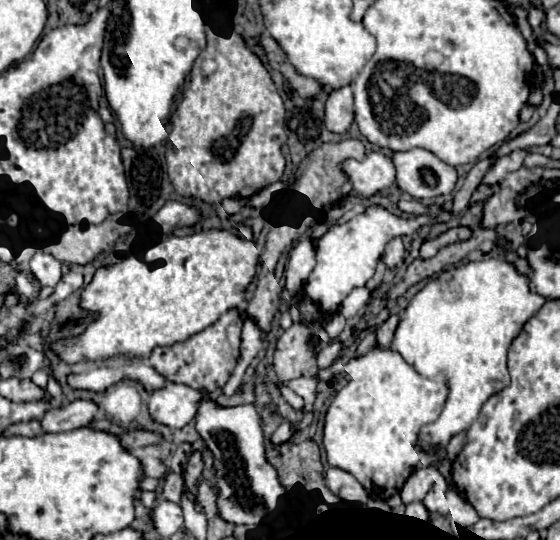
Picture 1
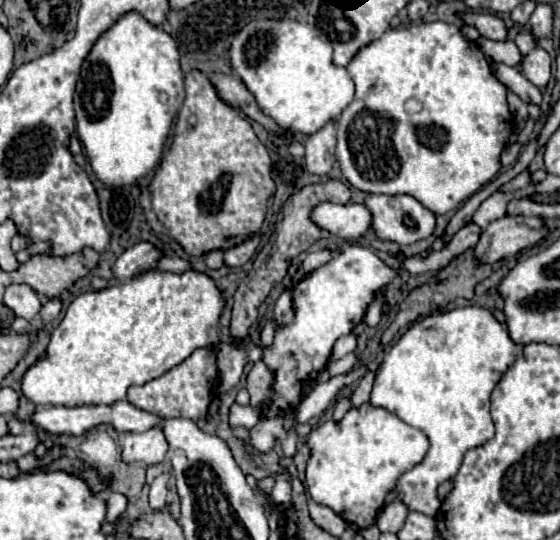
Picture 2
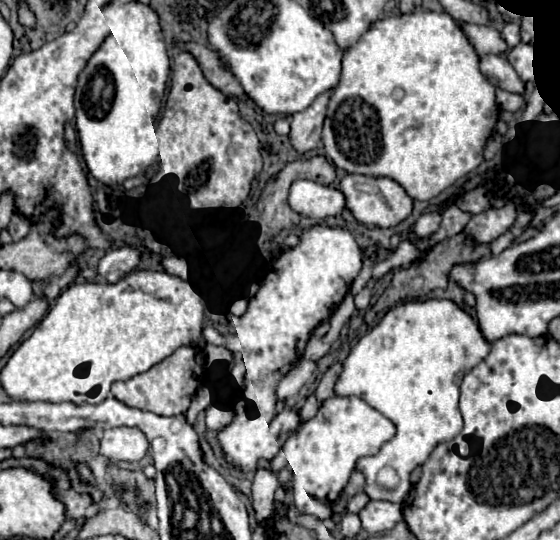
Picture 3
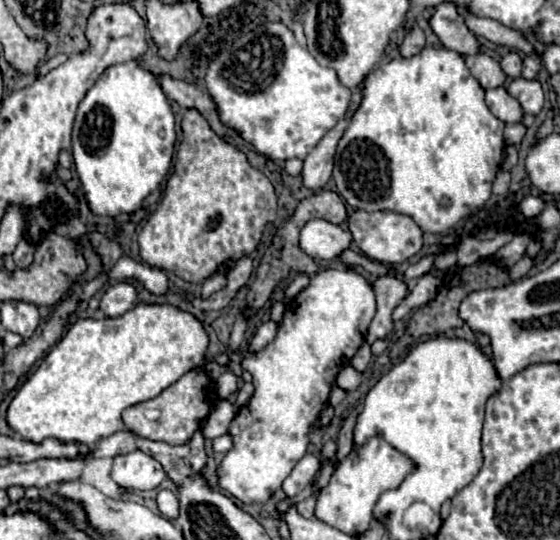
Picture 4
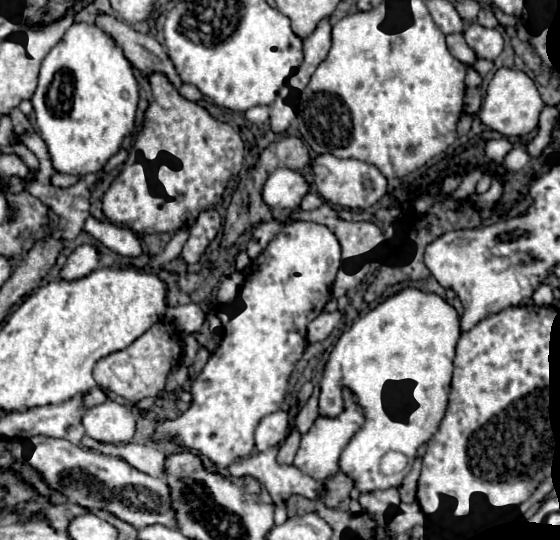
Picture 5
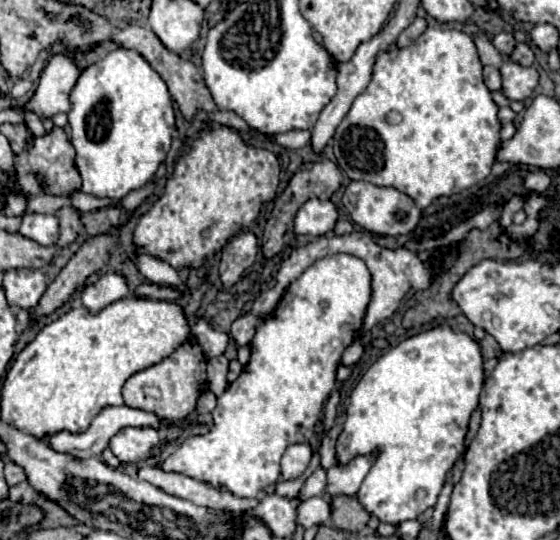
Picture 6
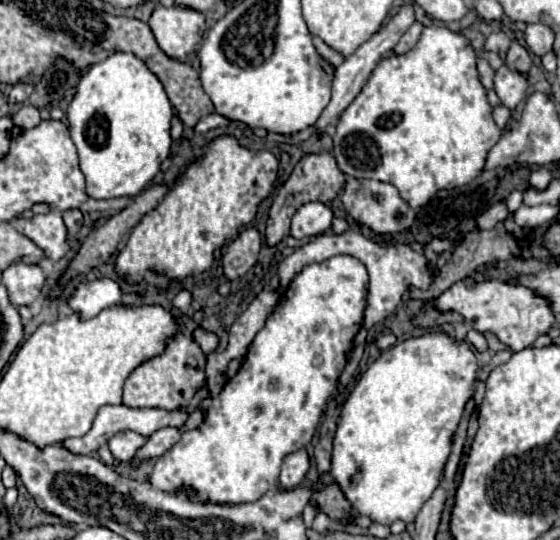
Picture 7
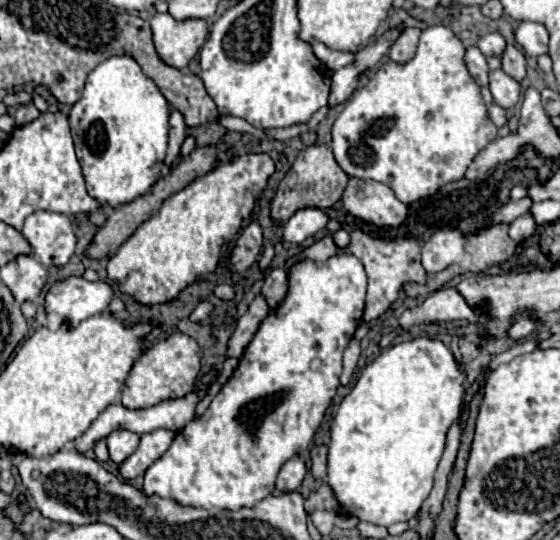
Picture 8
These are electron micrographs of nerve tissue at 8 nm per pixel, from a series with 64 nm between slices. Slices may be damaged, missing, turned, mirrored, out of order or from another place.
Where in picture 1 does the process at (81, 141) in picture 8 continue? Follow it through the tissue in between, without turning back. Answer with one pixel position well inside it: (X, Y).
(150, 28)

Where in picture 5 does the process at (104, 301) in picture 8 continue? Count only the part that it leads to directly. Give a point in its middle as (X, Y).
(85, 260)

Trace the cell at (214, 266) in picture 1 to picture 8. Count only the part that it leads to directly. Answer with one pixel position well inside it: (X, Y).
(60, 381)

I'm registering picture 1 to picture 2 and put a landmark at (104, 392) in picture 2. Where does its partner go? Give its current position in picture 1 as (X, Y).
(127, 356)

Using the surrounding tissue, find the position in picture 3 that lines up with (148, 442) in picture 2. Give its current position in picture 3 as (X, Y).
(131, 437)

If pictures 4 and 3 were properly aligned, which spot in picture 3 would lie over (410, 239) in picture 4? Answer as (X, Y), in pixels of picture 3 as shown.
(395, 202)

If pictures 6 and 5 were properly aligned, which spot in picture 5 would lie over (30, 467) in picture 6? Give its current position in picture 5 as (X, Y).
(3, 449)

